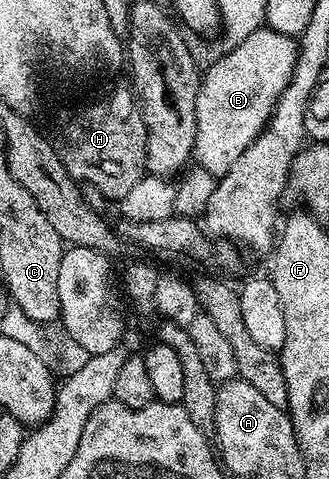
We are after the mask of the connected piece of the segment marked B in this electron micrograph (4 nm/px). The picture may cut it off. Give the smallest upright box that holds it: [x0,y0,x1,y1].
[193,27,298,177]

